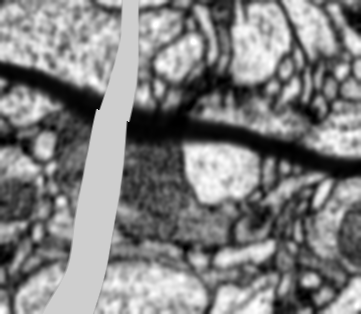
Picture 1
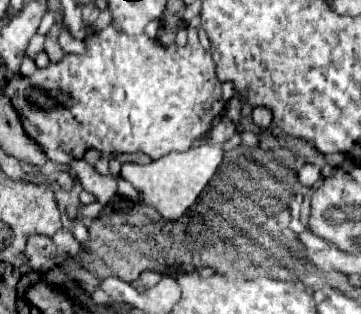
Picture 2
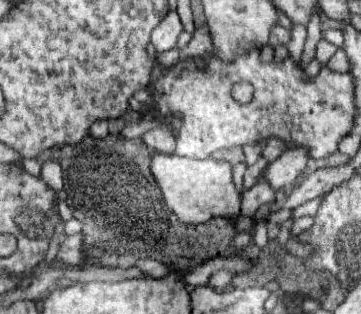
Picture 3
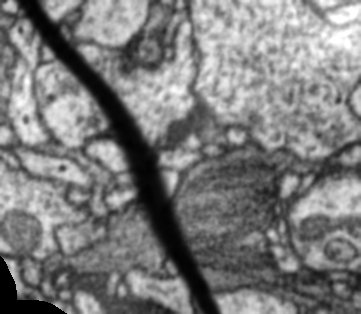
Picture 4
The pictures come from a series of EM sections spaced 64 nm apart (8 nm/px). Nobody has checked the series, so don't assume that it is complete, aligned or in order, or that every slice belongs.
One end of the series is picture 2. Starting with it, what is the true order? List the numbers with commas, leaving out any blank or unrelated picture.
2, 4, 3, 1

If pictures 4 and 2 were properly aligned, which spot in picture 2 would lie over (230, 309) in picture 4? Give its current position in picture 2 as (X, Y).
(249, 299)

